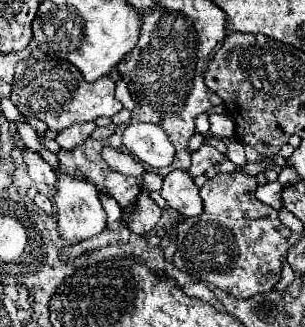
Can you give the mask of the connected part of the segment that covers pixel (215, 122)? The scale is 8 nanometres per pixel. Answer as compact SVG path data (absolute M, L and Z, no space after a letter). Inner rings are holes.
M210 114L208 116L210 120L210 132L214 136L234 136L234 122L226 116L226 114Z

